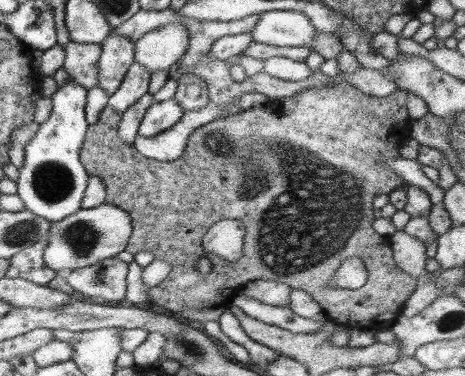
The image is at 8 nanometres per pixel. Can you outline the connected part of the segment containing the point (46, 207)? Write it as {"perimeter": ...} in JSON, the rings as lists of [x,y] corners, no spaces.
{"perimeter":[[[67,82],[51,96],[53,109],[49,118],[40,124],[37,135],[25,146],[24,162],[19,170],[17,195],[21,198],[27,210],[35,215],[48,219],[51,222],[58,222],[68,215],[73,215],[82,208],[81,200],[84,198],[88,177],[90,176],[80,160],[80,149],[88,128],[85,115],[85,103],[87,88],[80,86],[77,82]]]}

